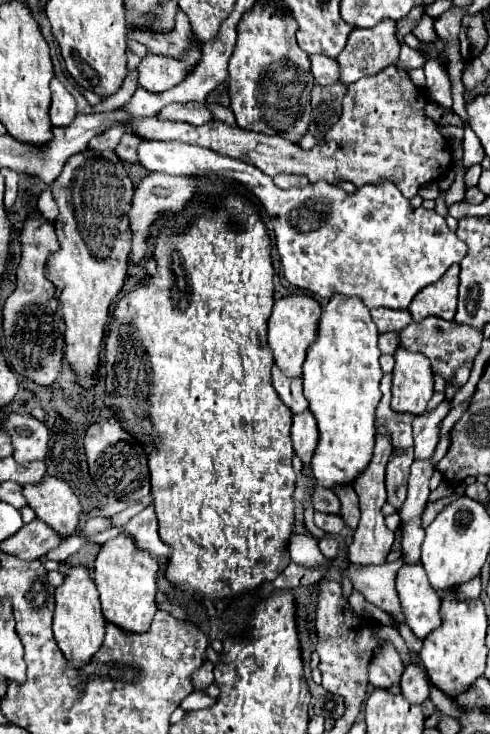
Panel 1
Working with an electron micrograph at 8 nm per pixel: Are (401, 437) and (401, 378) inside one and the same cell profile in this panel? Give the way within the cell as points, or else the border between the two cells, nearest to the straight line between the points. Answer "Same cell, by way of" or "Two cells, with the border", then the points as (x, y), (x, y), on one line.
Two cells, with the border (391, 373), (392, 410), (401, 413), (408, 413), (414, 415), (415, 417)

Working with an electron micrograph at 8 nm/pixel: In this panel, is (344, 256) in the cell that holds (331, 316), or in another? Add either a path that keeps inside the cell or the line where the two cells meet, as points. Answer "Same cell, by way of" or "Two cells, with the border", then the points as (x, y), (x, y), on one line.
Two cells, with the border (330, 299), (332, 298), (332, 296), (335, 296), (336, 294), (358, 297), (370, 309)

